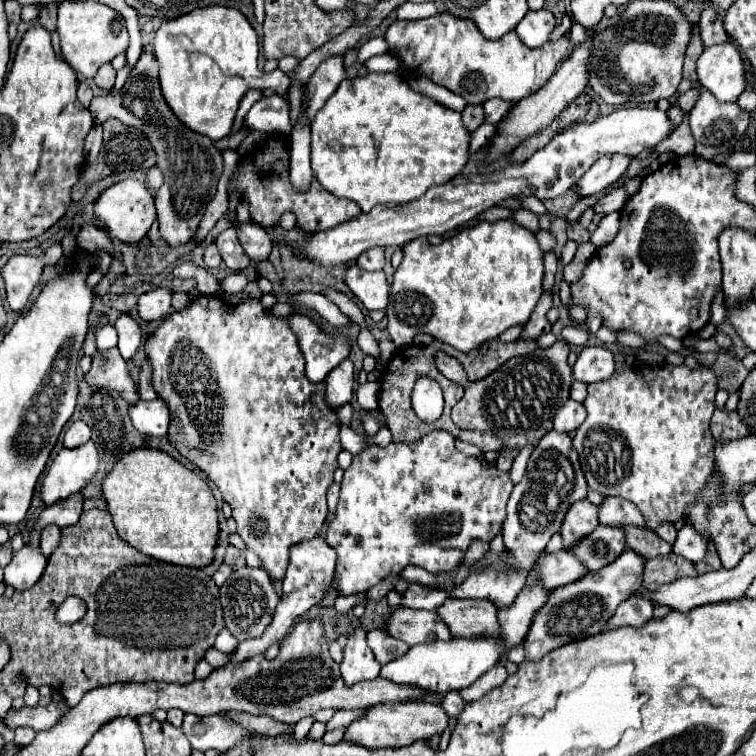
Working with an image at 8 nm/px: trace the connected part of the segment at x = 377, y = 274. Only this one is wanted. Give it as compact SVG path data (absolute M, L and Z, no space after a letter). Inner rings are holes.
M351 265L345 271L343 281L351 293L363 303L365 309L385 309L389 299L389 285L383 271L363 271Z

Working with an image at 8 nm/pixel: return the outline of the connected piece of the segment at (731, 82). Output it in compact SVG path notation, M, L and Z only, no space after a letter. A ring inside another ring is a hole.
M729 41L705 47L697 61L697 75L699 83L709 87L709 91L723 101L737 101L747 85L741 53Z

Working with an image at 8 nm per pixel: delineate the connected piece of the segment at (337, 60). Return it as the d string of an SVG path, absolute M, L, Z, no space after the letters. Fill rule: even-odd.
M343 55L329 57L321 63L321 67L317 67L317 71L309 79L309 101L307 101L309 119L313 117L315 111L321 109L321 105L325 105L325 99L337 91L339 83L345 77L347 73L345 73Z

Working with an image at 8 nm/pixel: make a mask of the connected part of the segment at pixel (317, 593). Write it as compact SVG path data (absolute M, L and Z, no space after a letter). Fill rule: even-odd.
M313 537L309 541L301 541L295 543L291 547L291 561L287 567L287 573L283 577L283 593L281 593L281 601L275 609L273 615L273 623L269 625L269 629L265 631L265 635L261 639L249 639L249 641L241 641L237 653L231 655L231 661L245 661L251 655L257 653L265 653L269 649L269 645L273 641L281 641L293 627L295 619L301 617L307 609L315 607L317 603L321 603L325 599L327 589L333 587L333 573L335 573L335 565L337 565L337 553L333 547L327 545L325 539L321 537Z

